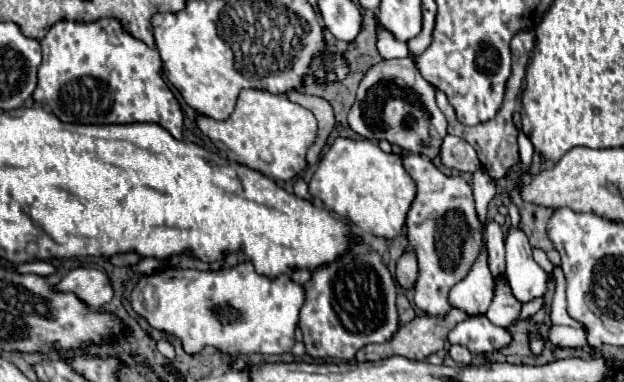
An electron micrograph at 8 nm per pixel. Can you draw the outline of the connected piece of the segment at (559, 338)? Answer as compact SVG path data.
M550 325L548 341L550 341L554 347L578 349L578 347L584 347L584 345L586 345L586 333L584 333L582 329L574 329L574 327Z

